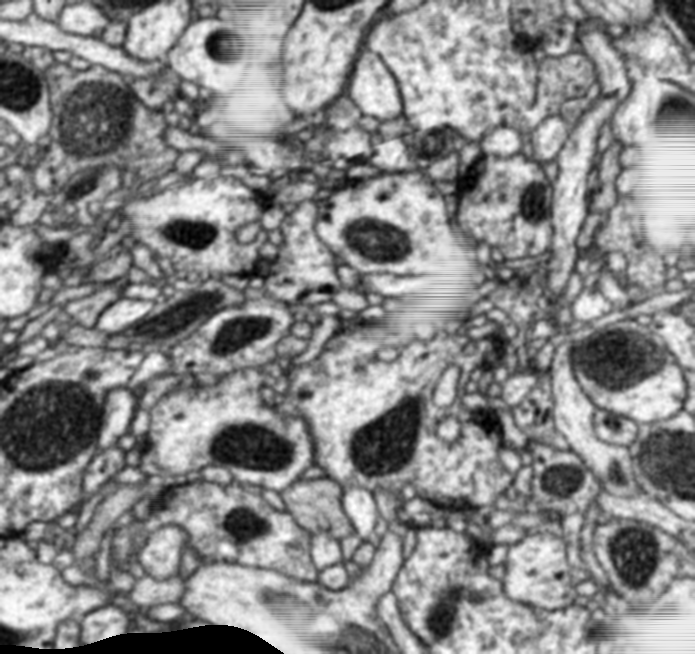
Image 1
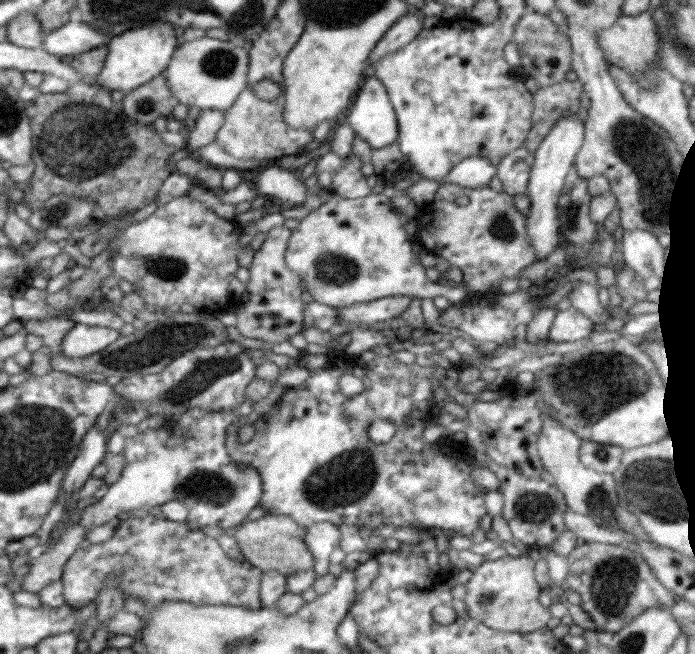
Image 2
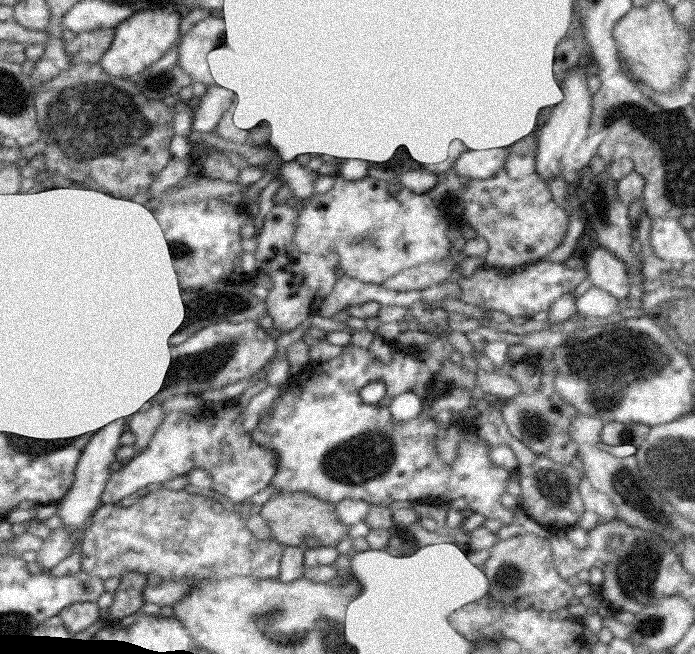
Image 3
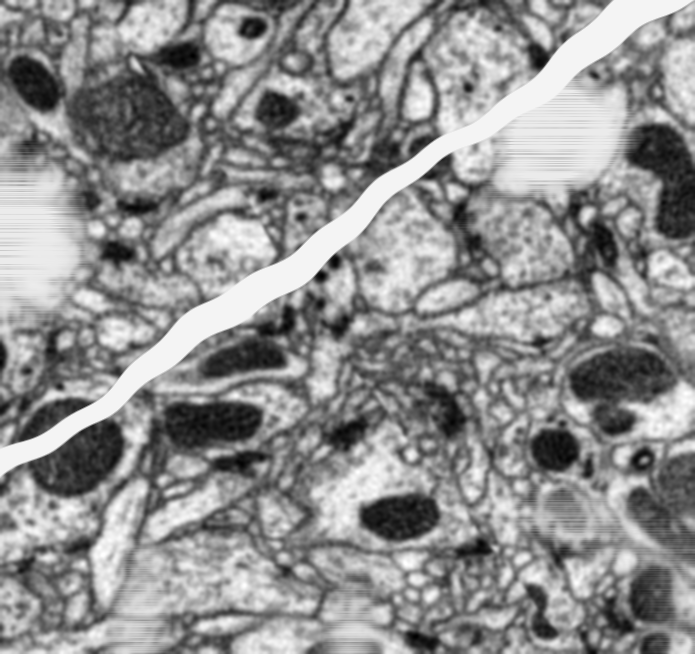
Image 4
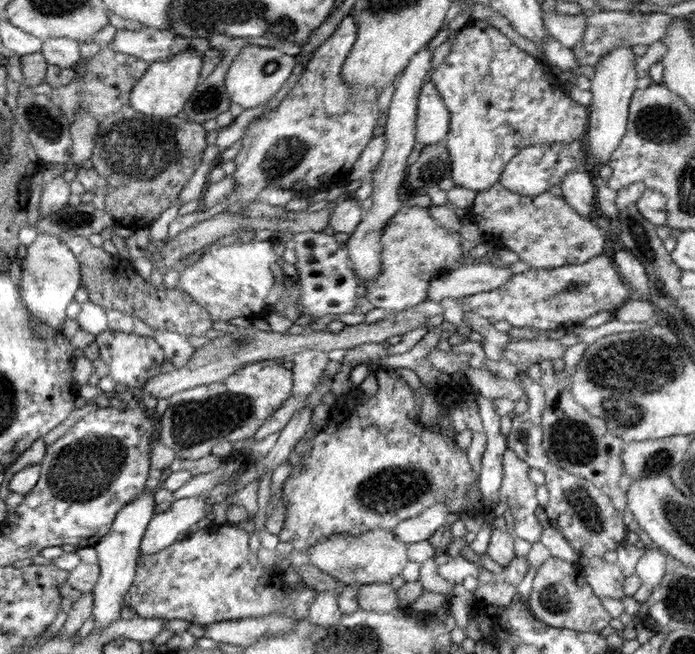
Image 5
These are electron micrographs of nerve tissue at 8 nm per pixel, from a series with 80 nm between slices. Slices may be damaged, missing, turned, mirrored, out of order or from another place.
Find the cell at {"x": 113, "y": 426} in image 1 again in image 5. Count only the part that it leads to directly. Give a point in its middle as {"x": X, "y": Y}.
{"x": 119, "y": 552}

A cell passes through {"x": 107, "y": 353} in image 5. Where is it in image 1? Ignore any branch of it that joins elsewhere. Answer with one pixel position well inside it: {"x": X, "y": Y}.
{"x": 122, "y": 315}

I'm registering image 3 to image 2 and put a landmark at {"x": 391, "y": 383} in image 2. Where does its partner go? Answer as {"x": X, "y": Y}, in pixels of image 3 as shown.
{"x": 416, "y": 356}

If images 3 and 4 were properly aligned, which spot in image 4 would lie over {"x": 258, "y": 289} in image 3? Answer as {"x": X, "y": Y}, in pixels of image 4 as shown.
{"x": 292, "y": 343}

